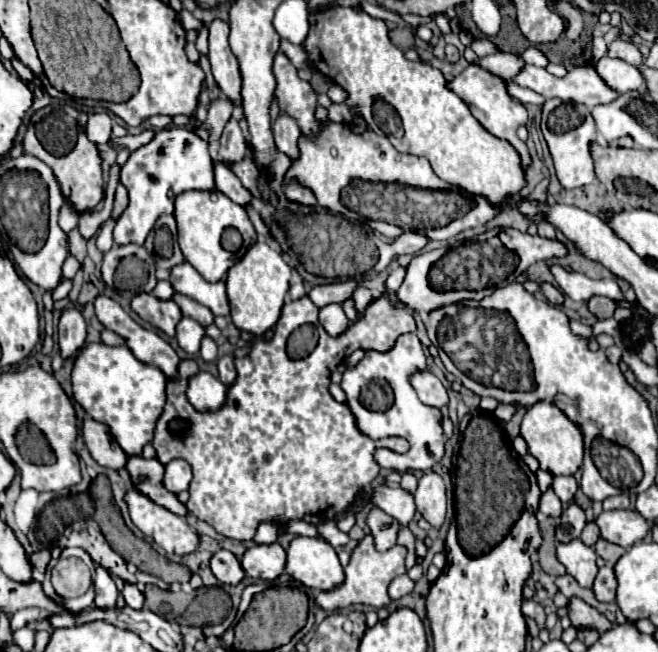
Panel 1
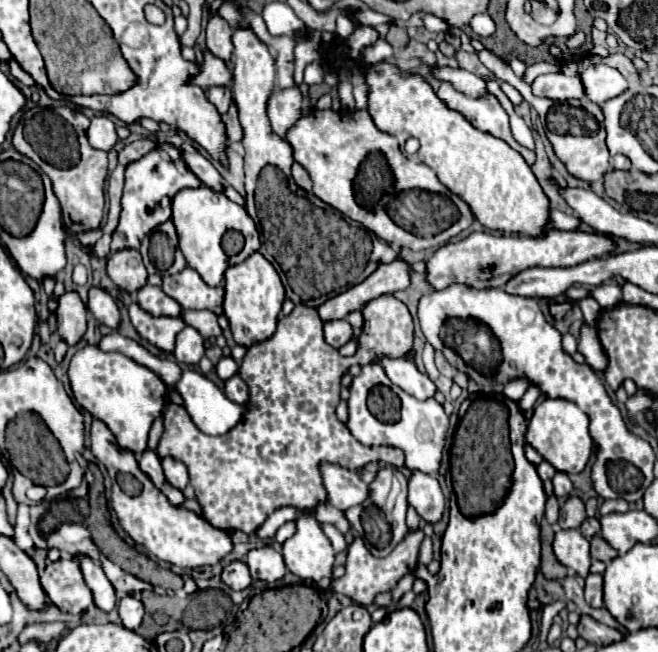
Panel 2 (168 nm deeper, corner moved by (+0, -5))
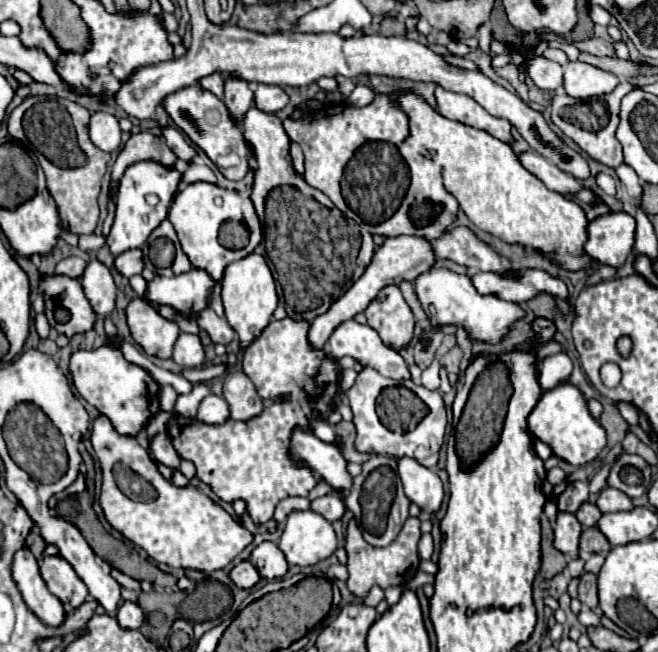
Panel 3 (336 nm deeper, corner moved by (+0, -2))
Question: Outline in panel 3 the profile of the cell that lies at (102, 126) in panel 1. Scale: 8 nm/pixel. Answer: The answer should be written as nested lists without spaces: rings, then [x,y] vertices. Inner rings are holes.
[[[98,111],[90,119],[90,139],[102,151],[114,151],[120,147],[118,119],[106,111]]]

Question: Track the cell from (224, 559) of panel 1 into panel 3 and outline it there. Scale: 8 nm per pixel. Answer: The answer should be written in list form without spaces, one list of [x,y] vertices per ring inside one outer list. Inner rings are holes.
[[[240,561],[240,563],[230,571],[230,579],[234,581],[236,587],[252,589],[252,587],[258,583],[260,575],[258,575],[258,571],[254,569],[254,565],[252,565],[250,561]]]

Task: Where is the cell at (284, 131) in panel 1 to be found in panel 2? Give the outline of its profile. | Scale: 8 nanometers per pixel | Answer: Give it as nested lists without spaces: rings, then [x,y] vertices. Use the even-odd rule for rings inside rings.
[[[298,86],[274,90],[272,96],[268,98],[266,108],[272,130],[284,138],[288,128],[294,126],[294,122],[300,118],[300,108],[302,108],[302,92],[298,90]]]

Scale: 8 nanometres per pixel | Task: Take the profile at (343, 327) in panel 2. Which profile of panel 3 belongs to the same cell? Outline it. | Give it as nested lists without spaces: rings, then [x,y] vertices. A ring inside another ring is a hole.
[[[354,319],[344,321],[342,325],[338,325],[338,327],[334,329],[334,333],[330,335],[330,339],[326,341],[326,351],[328,351],[328,349],[330,349],[330,355],[332,355],[334,359],[340,359],[340,357],[344,357],[344,355],[350,355],[350,357],[354,357],[362,367],[372,367],[372,369],[376,369],[378,373],[382,373],[384,377],[390,377],[390,379],[396,379],[396,381],[412,379],[410,369],[408,369],[408,363],[404,361],[404,357],[402,357],[398,351],[394,351],[392,347],[384,345],[382,339],[378,337],[378,333],[376,333],[372,327],[360,325],[360,323],[356,323]]]

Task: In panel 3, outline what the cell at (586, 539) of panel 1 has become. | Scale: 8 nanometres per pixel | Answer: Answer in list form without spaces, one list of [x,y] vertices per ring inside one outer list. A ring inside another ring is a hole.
[[[584,503],[584,505],[576,511],[576,517],[578,517],[578,521],[582,523],[582,527],[594,527],[594,525],[598,523],[598,519],[602,517],[602,513],[600,513],[600,509],[598,509],[596,505]]]

